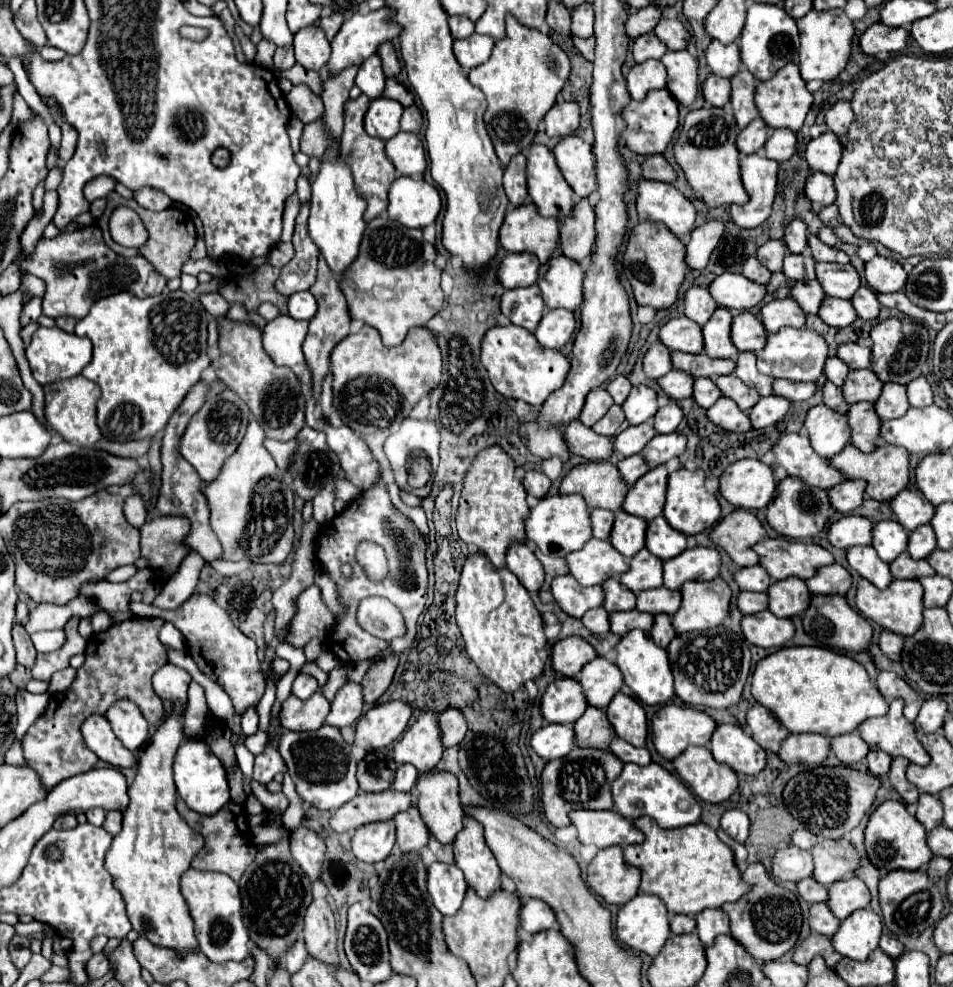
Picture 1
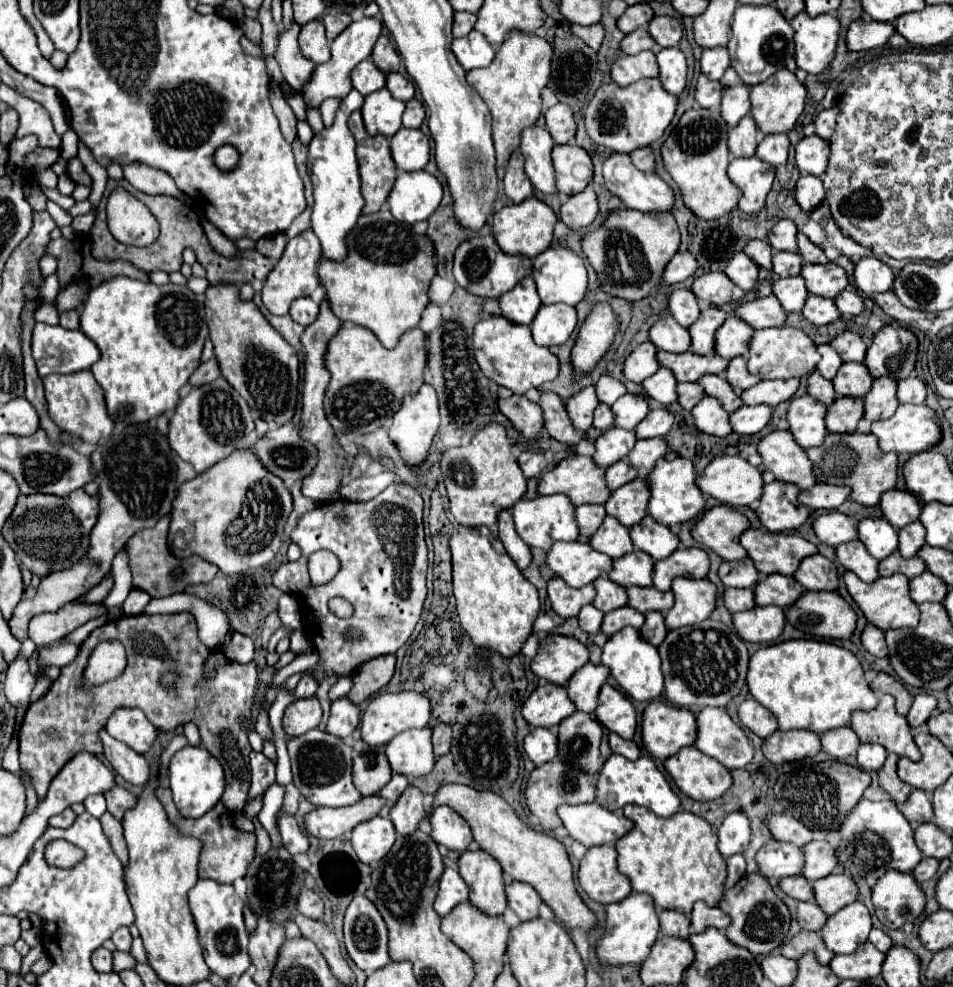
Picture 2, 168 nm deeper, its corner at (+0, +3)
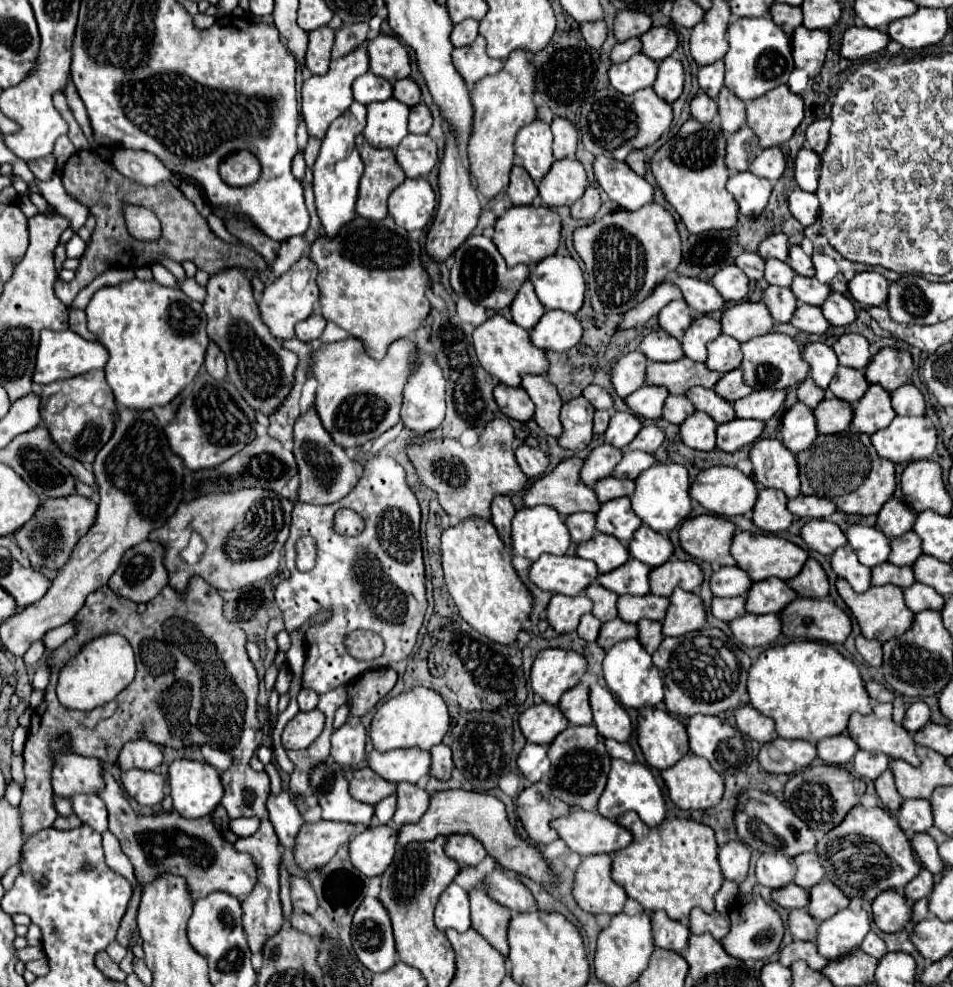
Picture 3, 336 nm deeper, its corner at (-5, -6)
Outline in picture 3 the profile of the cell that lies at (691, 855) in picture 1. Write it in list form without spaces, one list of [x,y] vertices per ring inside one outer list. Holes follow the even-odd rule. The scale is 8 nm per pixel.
[[[636,812],[622,814],[618,824],[632,832],[632,844],[616,852],[612,878],[624,886],[630,898],[638,900],[646,912],[664,910],[672,920],[688,918],[692,908],[714,912],[714,896],[724,876],[716,860],[718,844],[710,826],[686,818],[666,818],[658,828],[650,828]]]

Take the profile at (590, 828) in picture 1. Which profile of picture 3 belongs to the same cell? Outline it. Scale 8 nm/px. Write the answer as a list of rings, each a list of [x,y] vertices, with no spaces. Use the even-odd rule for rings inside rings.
[[[574,810],[568,816],[556,818],[552,828],[568,844],[568,848],[580,856],[602,852],[612,854],[632,842],[632,834],[626,828],[600,816],[598,812]]]

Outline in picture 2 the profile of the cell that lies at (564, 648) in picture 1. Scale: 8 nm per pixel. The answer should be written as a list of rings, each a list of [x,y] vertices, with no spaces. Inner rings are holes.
[[[549,635],[539,643],[531,671],[553,685],[567,685],[571,675],[589,661],[589,651],[575,637]]]

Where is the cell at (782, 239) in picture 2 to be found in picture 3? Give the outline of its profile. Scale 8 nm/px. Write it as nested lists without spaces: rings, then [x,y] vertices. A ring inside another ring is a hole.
[[[772,234],[768,236],[760,248],[758,254],[768,260],[768,258],[778,258],[782,262],[788,262],[788,250],[790,250],[790,240],[786,234]]]

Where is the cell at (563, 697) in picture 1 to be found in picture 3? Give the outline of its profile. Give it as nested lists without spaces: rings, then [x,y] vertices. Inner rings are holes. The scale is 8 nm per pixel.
[[[548,702],[530,706],[520,714],[518,722],[526,740],[534,744],[552,744],[554,736],[558,736],[558,732],[566,730],[568,726],[560,706]]]

